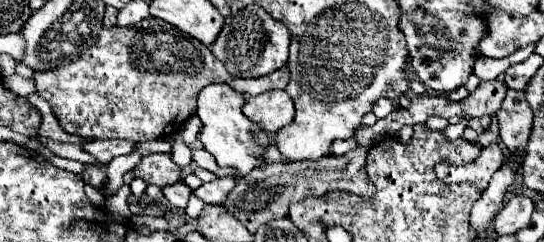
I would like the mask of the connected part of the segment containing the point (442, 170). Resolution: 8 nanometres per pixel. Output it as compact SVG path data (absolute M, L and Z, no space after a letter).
M492 142L490 146L482 148L480 156L464 166L448 166L448 164L440 164L436 168L438 176L448 182L448 184L456 184L456 182L472 182L480 192L488 186L492 174L504 164L504 156L500 150L498 142Z

